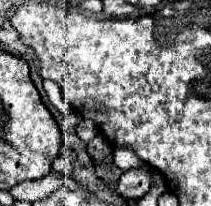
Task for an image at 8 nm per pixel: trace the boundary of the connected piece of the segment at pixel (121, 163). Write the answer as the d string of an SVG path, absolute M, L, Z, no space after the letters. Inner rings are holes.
M115 149L113 151L113 159L115 159L115 165L121 171L129 171L129 169L143 167L143 161L139 161L139 157L131 149Z

